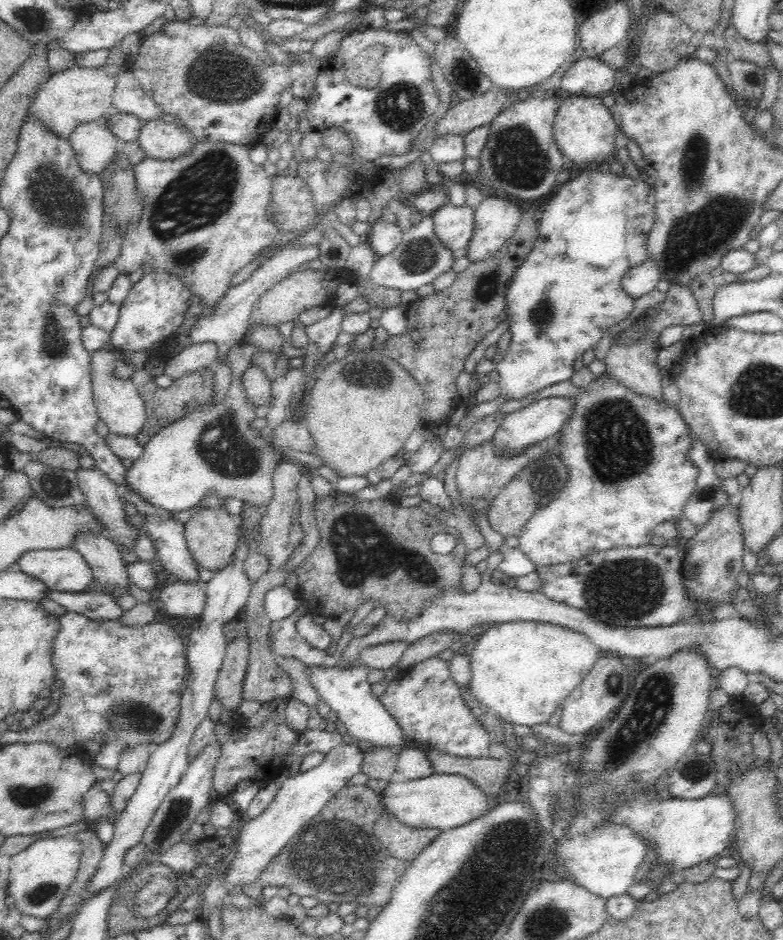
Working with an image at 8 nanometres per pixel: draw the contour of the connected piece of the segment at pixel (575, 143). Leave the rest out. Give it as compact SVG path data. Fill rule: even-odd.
M570 95L558 107L553 122L553 137L558 149L566 160L566 166L572 170L592 170L603 162L609 162L615 154L616 131L618 127L612 118L610 109L602 105L601 96Z

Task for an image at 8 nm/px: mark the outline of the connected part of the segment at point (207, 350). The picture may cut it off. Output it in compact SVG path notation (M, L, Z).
M210 341L188 344L175 357L165 363L163 376L175 381L197 370L212 367L216 363L216 345Z

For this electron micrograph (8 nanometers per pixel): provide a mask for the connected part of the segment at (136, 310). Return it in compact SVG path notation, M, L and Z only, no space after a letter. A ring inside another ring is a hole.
M168 271L143 275L138 283L131 286L126 300L121 302L118 322L110 333L110 347L118 353L147 348L151 352L150 360L160 362L158 358L164 350L161 342L166 342L166 336L172 336L184 322L184 312L189 307L190 296L190 289L186 289L182 281Z

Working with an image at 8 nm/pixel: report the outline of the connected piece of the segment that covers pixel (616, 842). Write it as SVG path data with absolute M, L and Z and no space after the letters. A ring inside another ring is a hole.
M606 824L599 829L566 837L557 842L556 854L562 861L564 872L574 877L576 884L599 898L608 899L627 893L635 884L637 870L649 848L647 838L627 824Z

